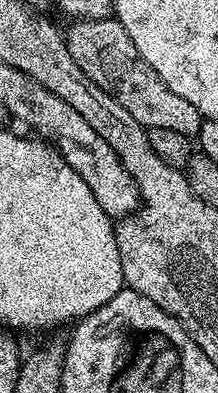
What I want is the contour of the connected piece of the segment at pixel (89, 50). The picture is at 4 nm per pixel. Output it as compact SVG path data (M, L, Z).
M115 17L98 20L85 18L73 21L69 26L72 27L66 30L64 42L68 45L70 56L74 56L74 64L86 72L95 86L118 100L118 104L122 104L122 108L126 108L126 112L130 112L140 126L166 128L189 136L199 135L202 119L198 108L166 88L158 72L154 72L154 68L142 60L138 48L134 48L134 40L130 40L126 28L122 28Z

